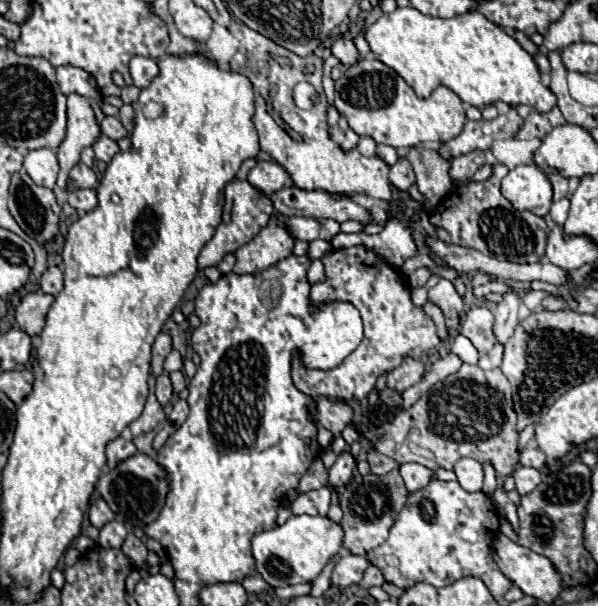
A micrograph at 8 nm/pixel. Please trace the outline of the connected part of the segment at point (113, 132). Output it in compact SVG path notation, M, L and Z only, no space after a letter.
M104 117L104 121L100 123L100 127L102 127L102 133L106 137L114 139L114 141L118 141L118 139L122 139L122 137L128 135L128 131L124 129L124 125L120 123L118 117Z

